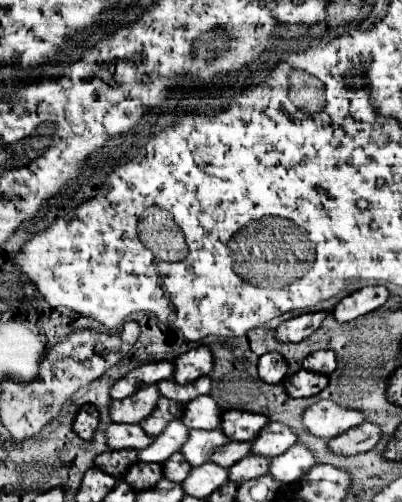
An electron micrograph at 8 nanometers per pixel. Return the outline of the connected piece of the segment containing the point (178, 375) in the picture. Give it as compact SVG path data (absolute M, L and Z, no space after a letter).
M198 346L198 348L192 348L188 350L186 354L180 354L176 360L176 372L172 374L172 378L178 382L178 384L188 384L200 376L206 376L210 374L212 370L212 354L206 346Z

